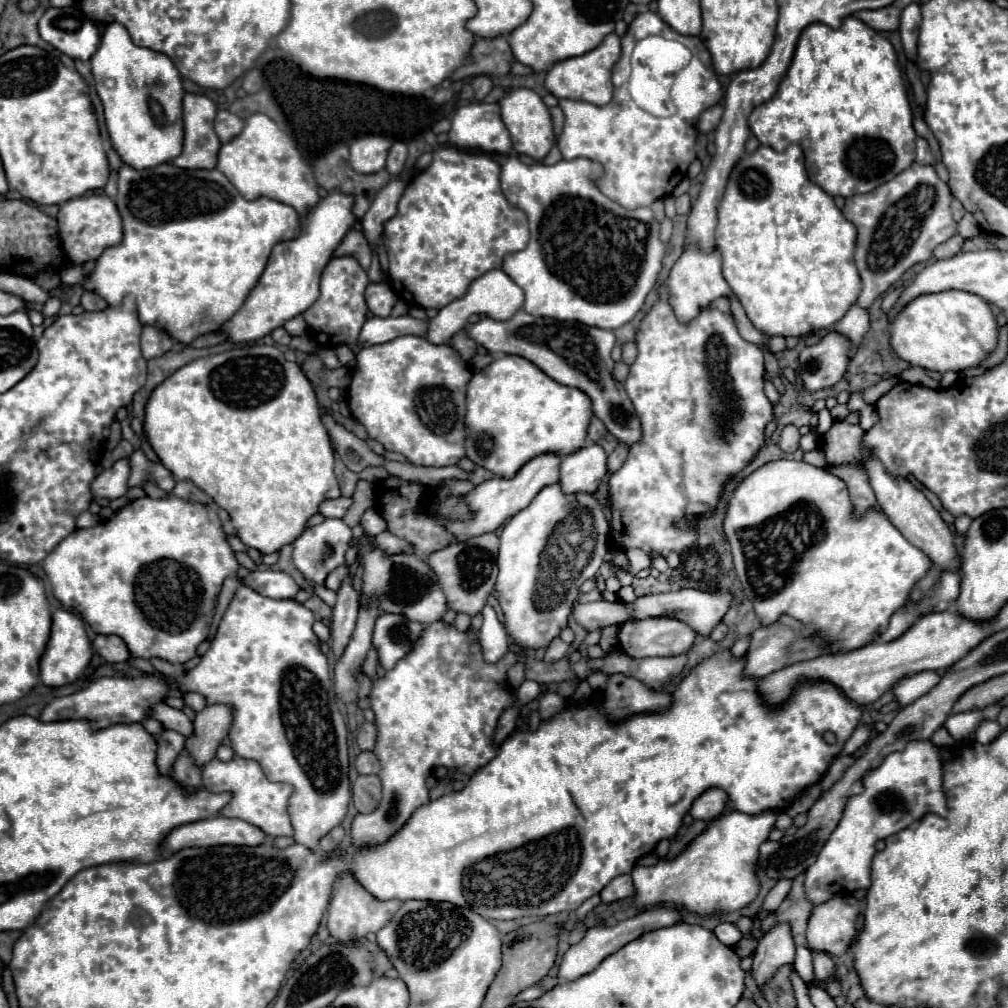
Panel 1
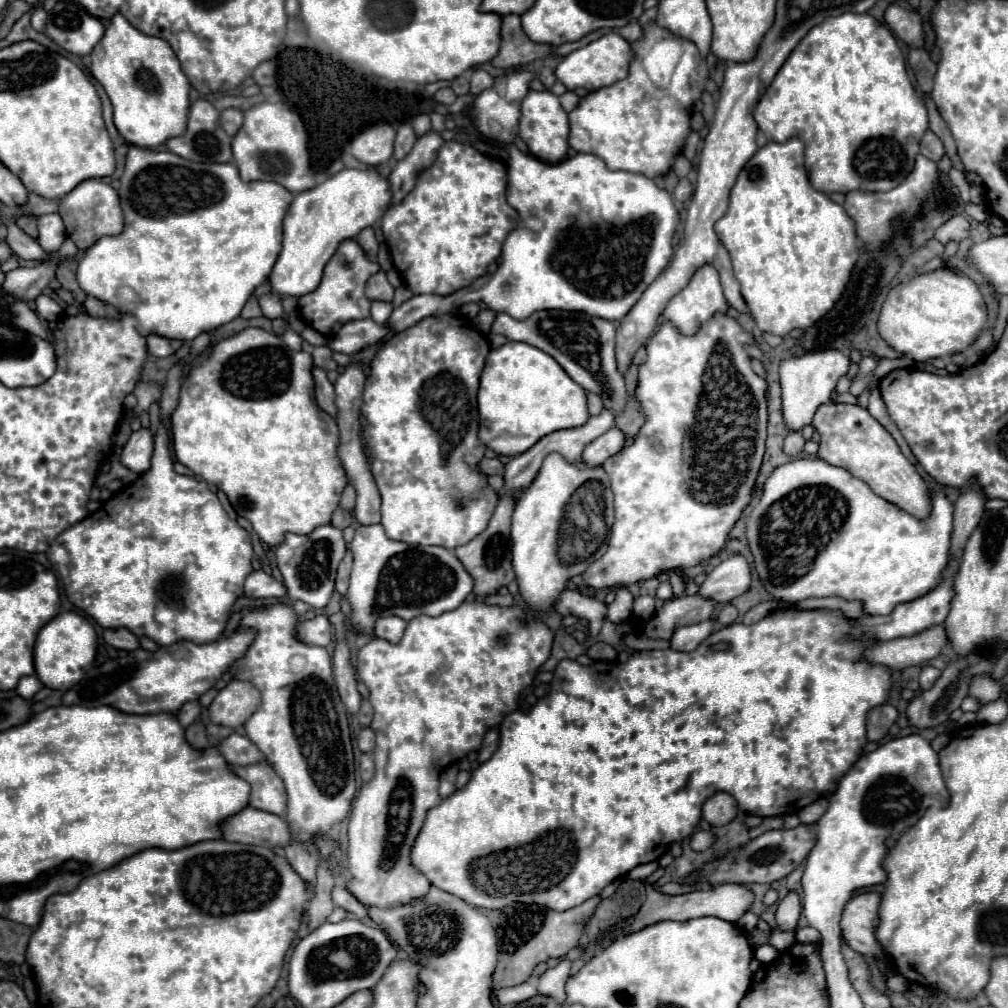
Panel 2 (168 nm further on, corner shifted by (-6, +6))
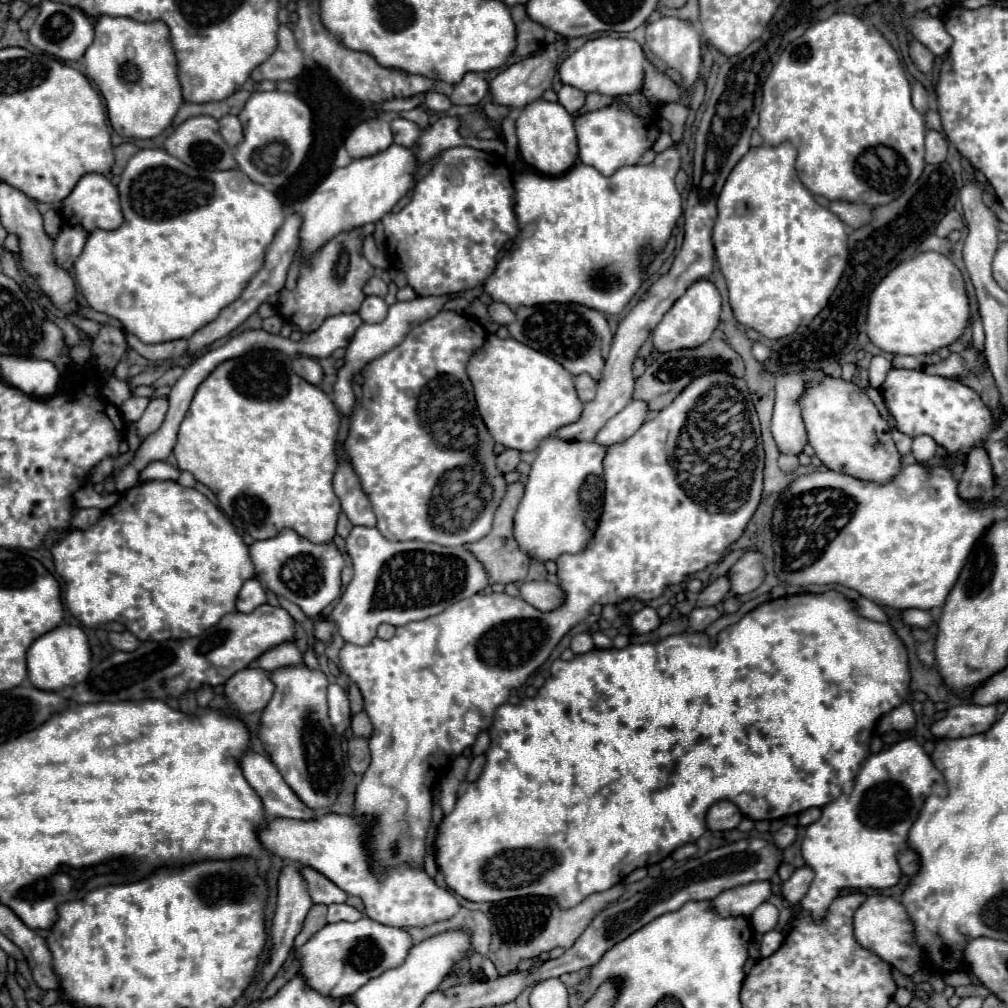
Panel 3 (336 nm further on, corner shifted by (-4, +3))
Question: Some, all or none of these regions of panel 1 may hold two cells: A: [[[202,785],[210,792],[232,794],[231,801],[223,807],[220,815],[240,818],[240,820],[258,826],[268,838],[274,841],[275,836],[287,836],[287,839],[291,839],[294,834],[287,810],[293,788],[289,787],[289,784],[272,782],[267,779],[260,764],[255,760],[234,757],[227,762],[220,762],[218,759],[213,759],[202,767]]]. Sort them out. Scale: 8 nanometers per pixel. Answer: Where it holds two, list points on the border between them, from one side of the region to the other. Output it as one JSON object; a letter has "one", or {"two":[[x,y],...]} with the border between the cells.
{"A":"one"}

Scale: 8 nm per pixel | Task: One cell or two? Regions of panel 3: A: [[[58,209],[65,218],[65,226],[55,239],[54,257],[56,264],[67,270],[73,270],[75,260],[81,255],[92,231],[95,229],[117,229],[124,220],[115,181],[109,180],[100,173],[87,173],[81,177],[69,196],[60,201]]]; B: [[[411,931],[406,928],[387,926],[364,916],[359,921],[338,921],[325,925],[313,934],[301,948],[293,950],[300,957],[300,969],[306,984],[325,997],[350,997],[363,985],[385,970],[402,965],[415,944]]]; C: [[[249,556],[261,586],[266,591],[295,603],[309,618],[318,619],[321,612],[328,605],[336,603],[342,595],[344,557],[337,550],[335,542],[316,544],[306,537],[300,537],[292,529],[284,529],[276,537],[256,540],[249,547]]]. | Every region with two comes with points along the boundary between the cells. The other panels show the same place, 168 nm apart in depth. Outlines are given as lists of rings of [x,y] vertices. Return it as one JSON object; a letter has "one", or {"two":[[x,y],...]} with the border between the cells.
{"A":{"two":[[65,224],[78,223],[89,233]]},"B":"one","C":"one"}

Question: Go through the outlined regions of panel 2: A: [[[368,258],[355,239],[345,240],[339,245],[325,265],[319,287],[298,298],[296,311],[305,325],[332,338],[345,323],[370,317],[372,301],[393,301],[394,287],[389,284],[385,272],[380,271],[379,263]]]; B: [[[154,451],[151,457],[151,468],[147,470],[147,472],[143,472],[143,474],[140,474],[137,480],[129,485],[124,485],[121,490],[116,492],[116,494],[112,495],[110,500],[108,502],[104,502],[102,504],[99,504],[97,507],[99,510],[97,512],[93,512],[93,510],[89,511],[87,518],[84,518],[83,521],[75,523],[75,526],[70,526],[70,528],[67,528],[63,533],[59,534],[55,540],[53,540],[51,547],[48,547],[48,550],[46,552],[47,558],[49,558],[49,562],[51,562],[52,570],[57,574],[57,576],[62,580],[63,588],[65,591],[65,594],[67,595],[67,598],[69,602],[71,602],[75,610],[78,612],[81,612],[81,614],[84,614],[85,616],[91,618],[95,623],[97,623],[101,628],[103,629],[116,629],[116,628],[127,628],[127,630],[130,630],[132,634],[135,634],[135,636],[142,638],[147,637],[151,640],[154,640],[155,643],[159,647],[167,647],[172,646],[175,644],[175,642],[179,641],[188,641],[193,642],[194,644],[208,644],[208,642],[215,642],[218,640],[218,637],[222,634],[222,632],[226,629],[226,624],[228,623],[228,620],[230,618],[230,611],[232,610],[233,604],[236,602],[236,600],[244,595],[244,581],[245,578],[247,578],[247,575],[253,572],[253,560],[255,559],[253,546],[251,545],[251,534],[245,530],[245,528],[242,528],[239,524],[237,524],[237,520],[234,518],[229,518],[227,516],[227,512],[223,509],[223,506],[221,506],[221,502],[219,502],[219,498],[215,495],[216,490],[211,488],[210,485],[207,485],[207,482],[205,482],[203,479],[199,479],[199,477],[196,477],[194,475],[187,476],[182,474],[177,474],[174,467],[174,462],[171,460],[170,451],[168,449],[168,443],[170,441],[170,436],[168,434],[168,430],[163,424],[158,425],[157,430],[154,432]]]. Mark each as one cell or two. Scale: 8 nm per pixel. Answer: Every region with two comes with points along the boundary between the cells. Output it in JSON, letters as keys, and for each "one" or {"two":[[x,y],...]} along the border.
{"A":{"two":[[380,271],[376,271],[366,281],[364,293],[371,301]]},"B":"one"}

